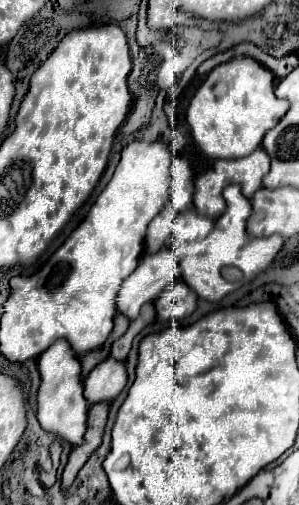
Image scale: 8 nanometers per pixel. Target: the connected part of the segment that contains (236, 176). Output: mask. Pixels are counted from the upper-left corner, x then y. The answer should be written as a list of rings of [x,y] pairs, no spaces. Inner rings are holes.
[[[258,148],[256,152],[252,152],[250,156],[246,158],[232,158],[232,160],[216,160],[214,166],[202,174],[198,180],[196,180],[196,192],[194,192],[194,208],[204,214],[204,216],[210,216],[210,218],[218,218],[222,216],[222,210],[224,210],[224,200],[222,200],[222,190],[228,186],[228,184],[234,184],[238,182],[242,188],[244,188],[244,196],[252,198],[252,194],[260,188],[262,184],[262,178],[264,174],[268,172],[270,168],[270,158],[268,154]]]

